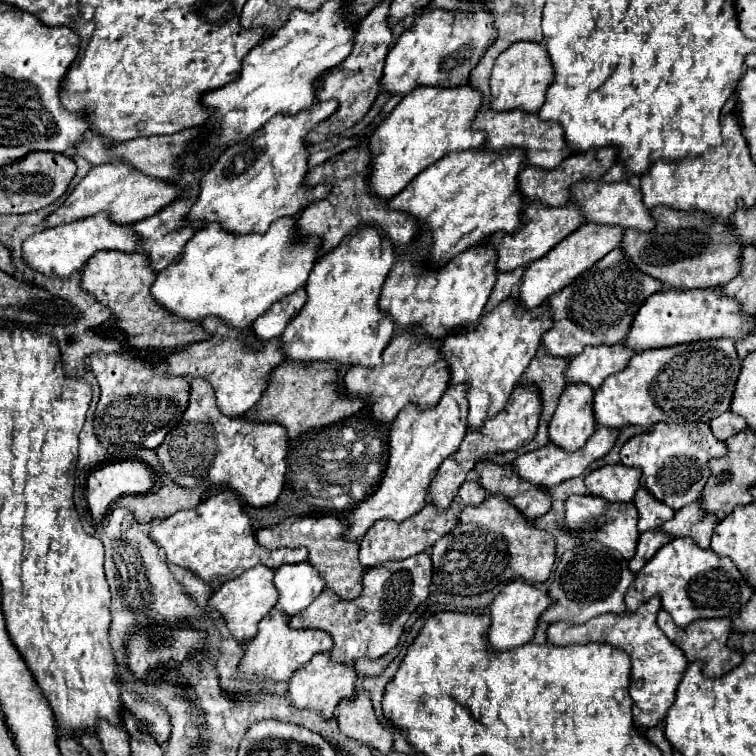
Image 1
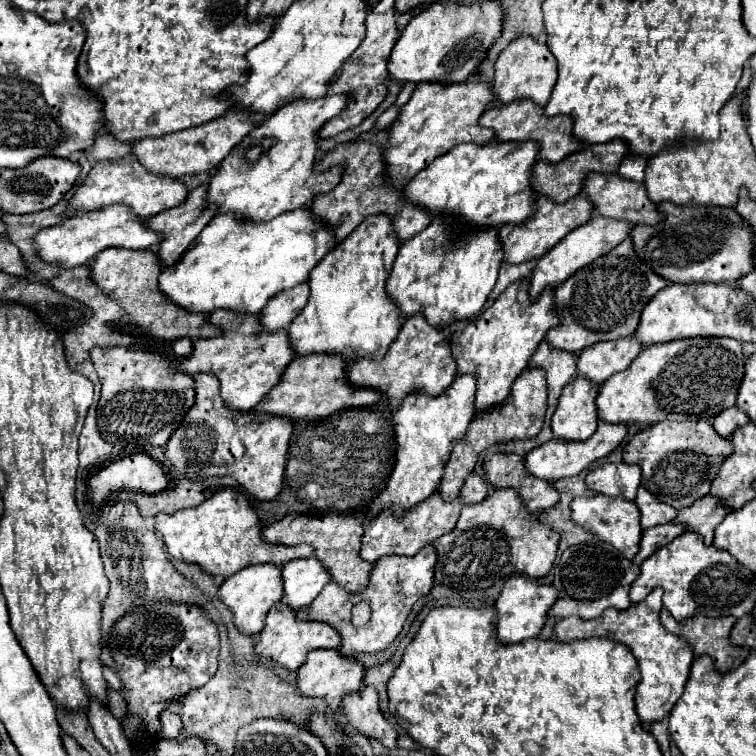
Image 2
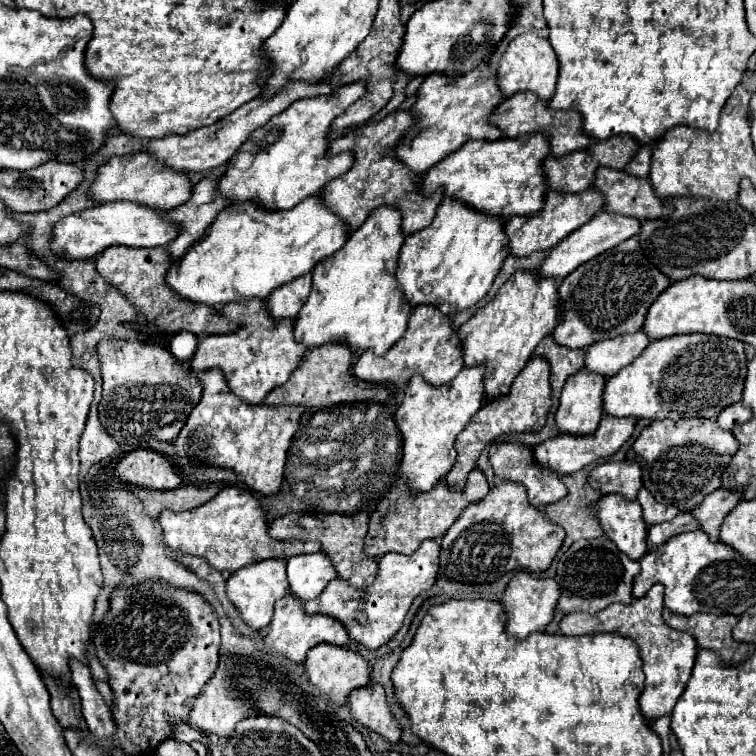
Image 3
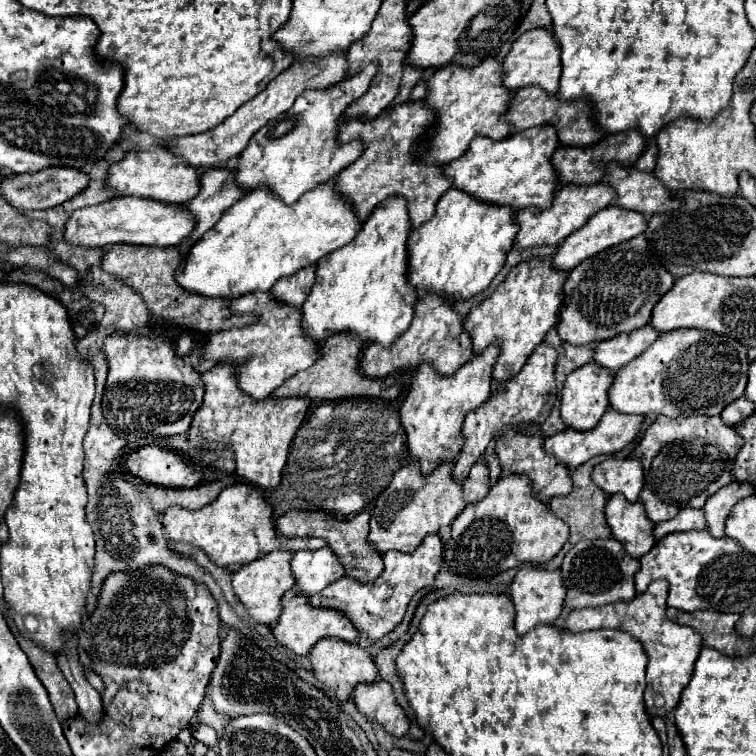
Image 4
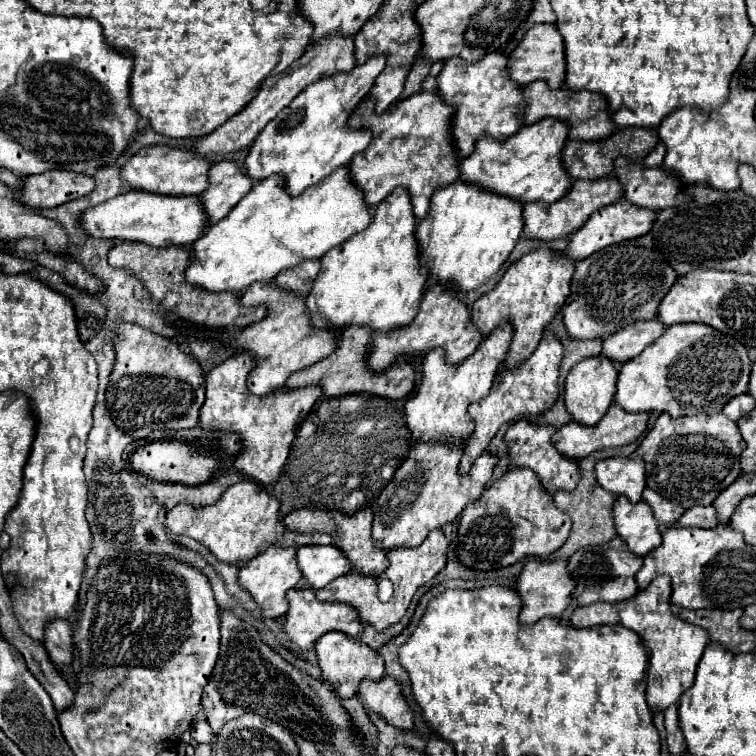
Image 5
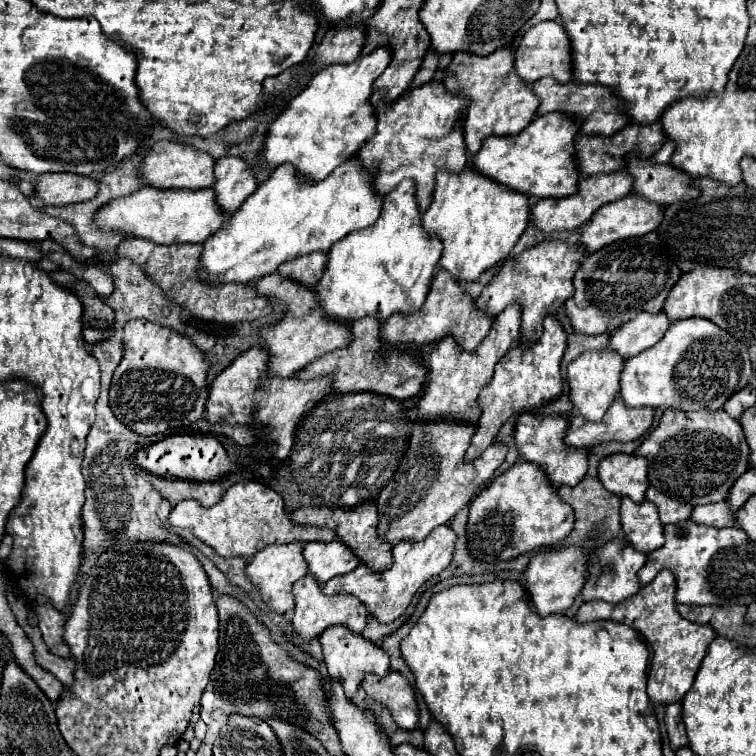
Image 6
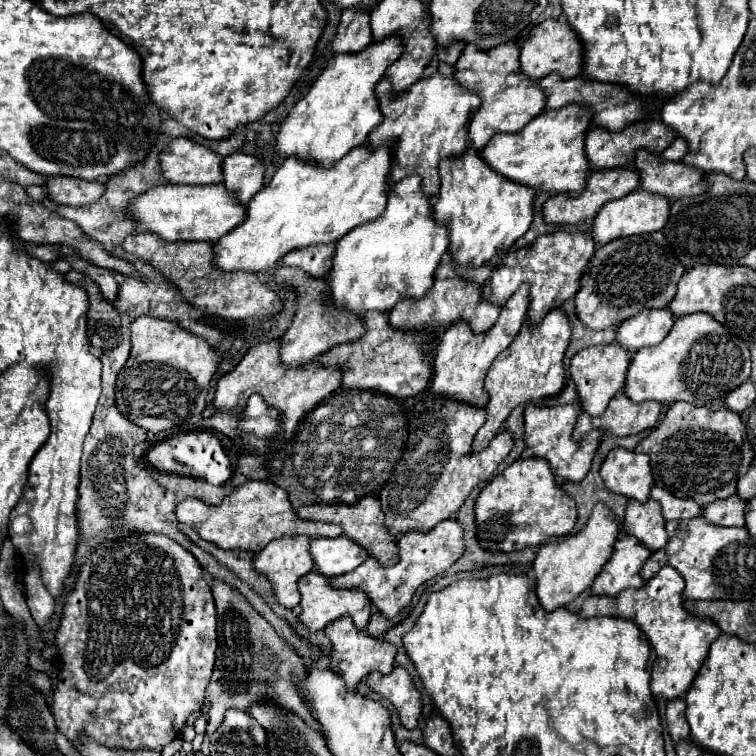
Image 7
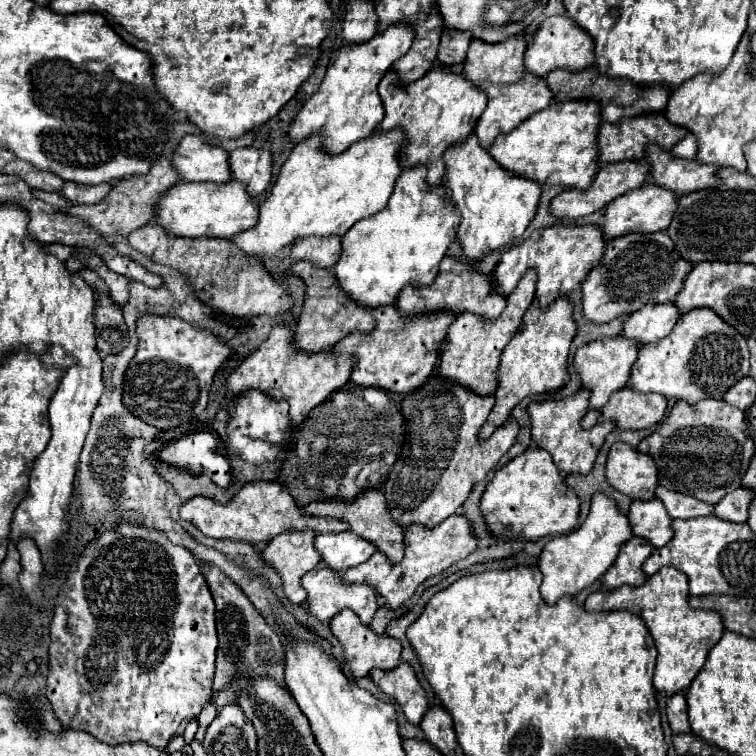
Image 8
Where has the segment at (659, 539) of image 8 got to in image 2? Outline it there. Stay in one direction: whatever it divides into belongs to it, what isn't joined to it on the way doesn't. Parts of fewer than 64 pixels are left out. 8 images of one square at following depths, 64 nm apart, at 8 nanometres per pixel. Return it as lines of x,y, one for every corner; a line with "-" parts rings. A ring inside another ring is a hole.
592,496
592,498
574,498
570,504
572,510
572,522
580,528
588,528
594,536
598,536
602,542
612,544
618,548
628,560
632,560
640,548
640,538
642,538
642,528
640,528
640,510
636,508
634,502
628,500
618,500
618,498
608,498
608,496

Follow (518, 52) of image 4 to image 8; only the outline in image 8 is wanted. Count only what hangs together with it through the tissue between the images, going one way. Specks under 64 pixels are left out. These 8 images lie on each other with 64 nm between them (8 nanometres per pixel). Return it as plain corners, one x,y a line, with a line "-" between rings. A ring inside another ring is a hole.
566,16
546,18
538,26
532,42
526,48
524,66
528,72
540,78
544,78
548,72
556,68
562,68
568,72
580,72
592,66
592,40
588,40
588,36
584,36
584,32
580,32
580,28
576,28
576,24
572,24
572,20
568,20

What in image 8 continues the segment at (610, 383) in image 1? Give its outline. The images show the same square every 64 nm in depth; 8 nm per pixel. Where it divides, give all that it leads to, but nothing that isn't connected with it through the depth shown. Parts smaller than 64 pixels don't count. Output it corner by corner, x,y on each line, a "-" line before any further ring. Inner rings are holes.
710,308
686,312
674,330
656,344
644,344
630,372
628,386
640,394
660,394
668,400
686,400
696,404
704,398
722,400
722,396
750,372
748,344
732,326
724,324

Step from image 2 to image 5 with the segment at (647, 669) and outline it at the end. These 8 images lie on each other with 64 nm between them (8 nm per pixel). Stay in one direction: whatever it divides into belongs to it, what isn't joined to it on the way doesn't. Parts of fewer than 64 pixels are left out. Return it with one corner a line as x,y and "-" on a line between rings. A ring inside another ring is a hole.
658,576
650,582
648,588
640,590
632,600
616,602
616,604
590,604
578,606
570,618
572,628
592,628
602,624
622,624
632,628
650,650
650,666
648,666
648,688
646,702
652,712
664,712
674,706
682,692
694,682
696,666
702,656
704,646
708,644
708,636
704,636
702,628
692,628
684,624
670,612
670,580
668,576

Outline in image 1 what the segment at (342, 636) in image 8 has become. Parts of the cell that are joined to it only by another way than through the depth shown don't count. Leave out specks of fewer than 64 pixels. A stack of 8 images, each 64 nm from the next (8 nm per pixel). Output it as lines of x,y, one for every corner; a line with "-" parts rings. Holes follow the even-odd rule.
328,654
314,656
306,668
300,668
296,676
288,682
288,692
286,698
290,704
298,710
316,710
320,712
326,720
334,716
334,708
342,698
352,698
354,696
354,682
356,682
356,670
354,666
342,666
342,664
332,664
328,660

